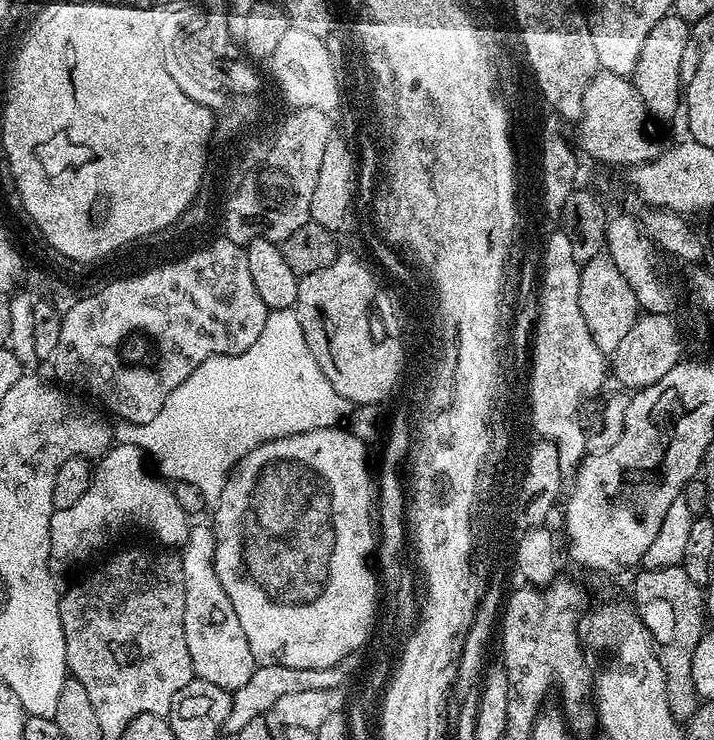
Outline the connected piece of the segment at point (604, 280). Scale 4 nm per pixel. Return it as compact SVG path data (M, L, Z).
M607 254L590 258L580 269L582 287L578 292L578 302L582 305L582 318L586 318L586 327L590 330L590 338L594 338L594 346L605 354L612 353L622 342L622 338L634 326L636 317L642 309L635 297L629 282L615 266Z

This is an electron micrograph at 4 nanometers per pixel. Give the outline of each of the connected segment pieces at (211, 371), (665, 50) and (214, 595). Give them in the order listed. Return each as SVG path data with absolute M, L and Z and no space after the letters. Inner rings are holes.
M277 308L269 311L266 326L262 326L262 334L258 334L258 342L254 342L254 346L250 346L250 350L237 356L210 356L206 362L202 362L202 366L198 366L198 370L194 370L194 374L190 374L190 378L186 378L186 382L182 382L182 386L178 386L178 390L174 390L170 394L170 398L166 398L162 410L158 410L158 414L154 414L154 418L150 422L145 424L117 423L114 428L114 436L117 441L138 446L151 459L153 456L157 466L160 467L159 475L165 481L190 482L190 486L198 486L198 490L202 490L202 498L206 498L209 506L214 506L220 500L222 490L228 481L228 475L247 452L262 446L268 440L277 440L290 434L300 434L306 430L335 428L343 425L349 419L353 407L354 405L349 400L342 398L342 394L338 394L338 390L334 390L334 386L330 386L330 378L326 378L326 374L322 374L318 362L314 362L314 354L310 354L310 346L306 346L306 338L302 334L302 326L298 322L298 314L295 310Z
M674 14L663 16L650 30L646 43L642 46L642 54L636 63L636 70L630 80L635 85L636 92L641 96L642 102L653 117L668 120L676 111L682 108L682 54L686 50L688 29L690 25Z
M196 522L189 527L186 542L178 552L186 598L186 647L190 649L195 679L235 690L250 682L250 674L258 665L254 654L250 654L250 642L246 642L242 622L238 622L238 614L234 614L234 605L230 603L226 590L222 590L222 582L218 582L218 574L214 570L215 549L216 535L211 523Z

